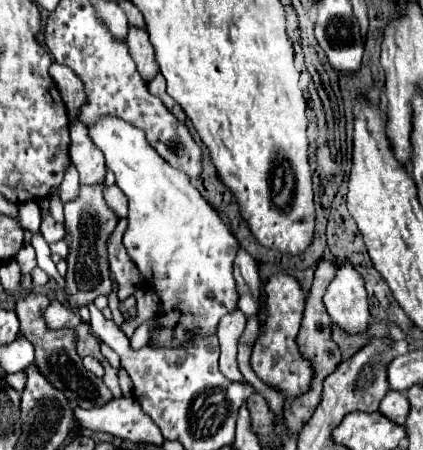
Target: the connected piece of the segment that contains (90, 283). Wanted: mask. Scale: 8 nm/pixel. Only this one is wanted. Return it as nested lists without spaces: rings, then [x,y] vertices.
[[[104,184],[80,186],[80,196],[74,202],[64,204],[64,216],[66,216],[64,242],[70,248],[70,254],[66,258],[68,274],[64,278],[66,280],[64,294],[66,294],[66,302],[72,308],[88,306],[98,294],[110,294],[112,288],[112,276],[106,258],[106,240],[118,220],[112,214],[112,210],[108,210],[102,196],[102,188]]]

